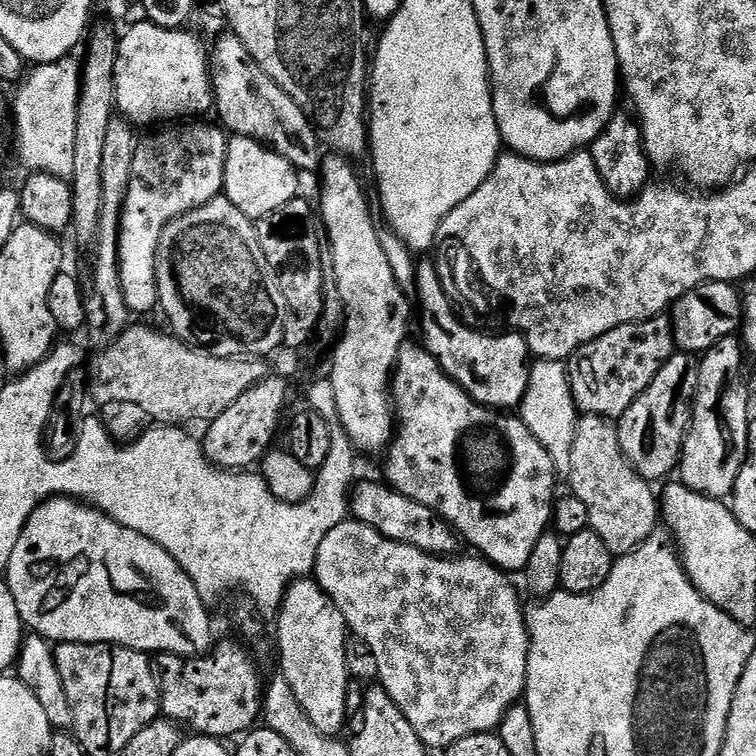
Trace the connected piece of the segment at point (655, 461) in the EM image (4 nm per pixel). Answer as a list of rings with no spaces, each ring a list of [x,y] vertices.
[[[677,351],[654,376],[654,381],[631,404],[617,421],[619,445],[627,460],[644,480],[656,480],[672,473],[680,461],[681,446],[692,423],[700,362],[695,355]]]

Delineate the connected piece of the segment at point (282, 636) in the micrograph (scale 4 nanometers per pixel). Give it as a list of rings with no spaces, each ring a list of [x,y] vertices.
[[[315,579],[296,580],[288,585],[284,603],[274,617],[276,623],[276,644],[280,647],[279,671],[290,682],[294,698],[302,702],[302,710],[314,722],[318,730],[327,736],[339,737],[344,728],[344,719],[348,716],[348,640],[350,633],[348,623],[342,618],[338,606],[326,595]]]

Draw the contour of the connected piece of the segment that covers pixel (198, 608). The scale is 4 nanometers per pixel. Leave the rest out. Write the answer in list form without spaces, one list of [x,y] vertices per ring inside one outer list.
[[[53,496],[52,499],[44,501],[30,514],[18,542],[14,546],[14,554],[10,554],[6,579],[10,586],[10,594],[14,594],[14,602],[20,611],[20,619],[35,635],[43,636],[49,642],[59,642],[69,644],[78,642],[79,644],[121,644],[124,648],[137,648],[139,652],[149,654],[171,654],[185,658],[195,658],[207,653],[213,647],[212,640],[212,620],[208,617],[209,605],[198,594],[194,582],[178,566],[174,558],[158,542],[146,538],[138,530],[130,530],[122,526],[114,518],[110,518],[106,513],[99,512],[91,504],[71,499],[67,496]]]

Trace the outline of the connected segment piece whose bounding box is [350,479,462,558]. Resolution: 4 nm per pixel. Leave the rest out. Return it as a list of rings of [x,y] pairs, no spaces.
[[[362,480],[350,493],[351,519],[378,530],[378,534],[394,542],[414,546],[432,556],[452,558],[461,551],[459,548],[462,548],[462,540],[456,529],[451,528],[434,510],[430,510],[430,506],[422,506],[422,502],[414,502],[414,498],[406,498],[406,494],[396,491],[387,483],[379,484],[376,480]]]

